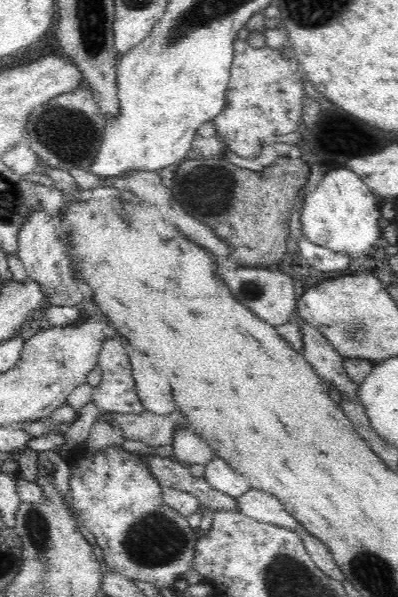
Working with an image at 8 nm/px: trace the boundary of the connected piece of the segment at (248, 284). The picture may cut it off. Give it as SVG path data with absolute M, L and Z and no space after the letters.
M231 261L228 264L223 264L223 266L219 264L217 272L225 280L225 284L229 286L231 294L243 306L246 306L251 312L255 313L255 316L266 320L274 327L292 320L296 310L297 297L294 293L292 278L288 274L269 267L252 269L231 267Z

